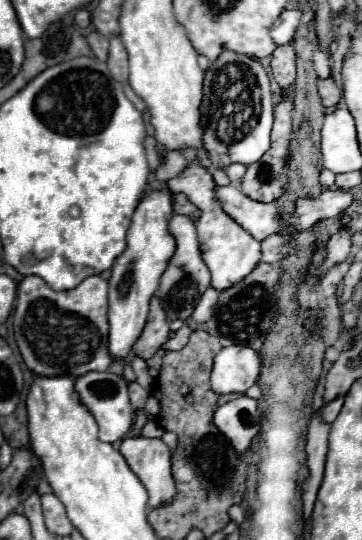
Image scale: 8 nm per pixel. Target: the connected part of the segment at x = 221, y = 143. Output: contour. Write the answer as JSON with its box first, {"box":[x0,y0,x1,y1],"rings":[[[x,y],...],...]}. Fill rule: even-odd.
{"box":[201,48,273,168],"rings":[[[223,48],[215,62],[205,70],[205,86],[203,86],[203,102],[201,102],[201,128],[203,128],[203,150],[209,154],[211,162],[217,168],[227,168],[235,162],[245,166],[257,162],[269,150],[269,134],[273,126],[273,98],[269,76],[257,58],[231,52]]]}

